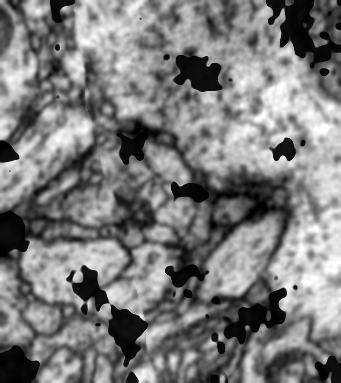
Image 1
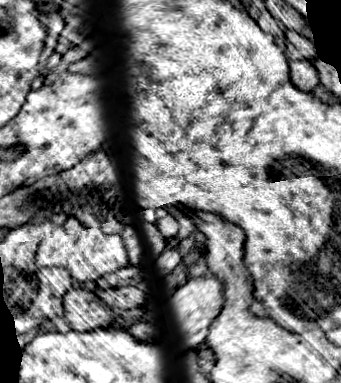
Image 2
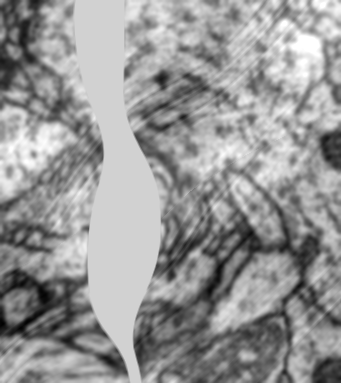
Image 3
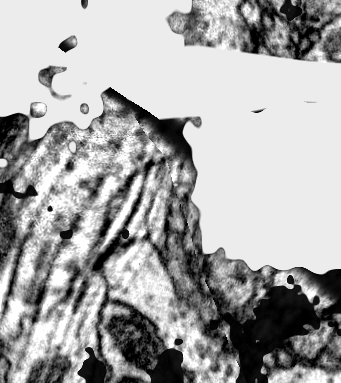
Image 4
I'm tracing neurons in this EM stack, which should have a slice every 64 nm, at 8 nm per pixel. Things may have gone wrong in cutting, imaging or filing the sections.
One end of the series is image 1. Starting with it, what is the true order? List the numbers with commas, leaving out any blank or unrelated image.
1, 3, 4, 2

